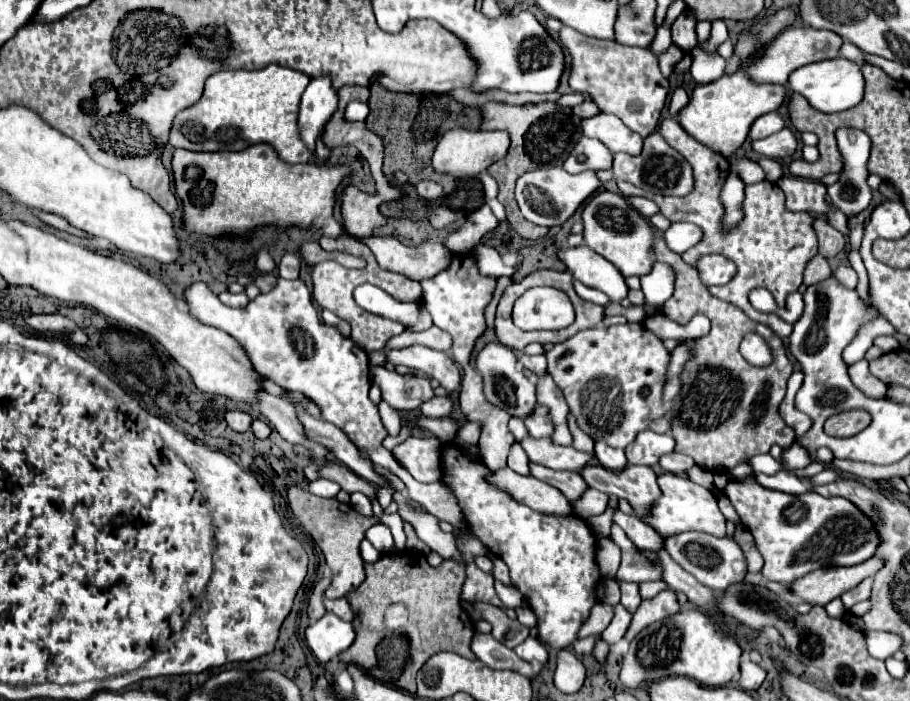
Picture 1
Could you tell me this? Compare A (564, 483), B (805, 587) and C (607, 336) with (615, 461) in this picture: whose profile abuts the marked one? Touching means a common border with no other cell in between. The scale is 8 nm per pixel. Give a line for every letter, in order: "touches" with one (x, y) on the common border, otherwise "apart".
A: apart
B: apart
C: touches (608, 444)

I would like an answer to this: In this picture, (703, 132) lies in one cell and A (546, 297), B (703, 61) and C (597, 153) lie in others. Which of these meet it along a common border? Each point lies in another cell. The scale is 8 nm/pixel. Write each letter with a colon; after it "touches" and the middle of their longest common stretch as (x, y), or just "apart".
A: apart
B: touches (711, 82)
C: apart

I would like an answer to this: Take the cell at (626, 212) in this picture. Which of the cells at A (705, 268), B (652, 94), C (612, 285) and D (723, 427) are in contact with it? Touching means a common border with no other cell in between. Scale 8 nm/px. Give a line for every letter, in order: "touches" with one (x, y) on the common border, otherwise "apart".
A: apart
B: apart
C: touches (604, 258)
D: touches (652, 247)

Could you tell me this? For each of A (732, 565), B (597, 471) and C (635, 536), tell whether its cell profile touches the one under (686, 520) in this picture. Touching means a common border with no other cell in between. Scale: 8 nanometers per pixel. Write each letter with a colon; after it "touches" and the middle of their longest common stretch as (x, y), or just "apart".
A: touches (696, 530)
B: touches (655, 499)
C: touches (652, 528)

